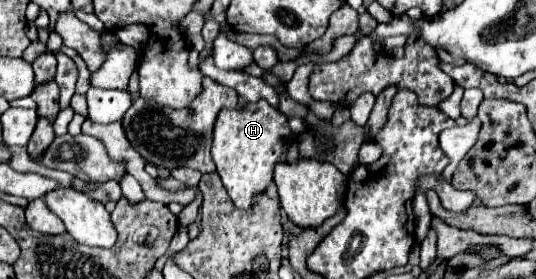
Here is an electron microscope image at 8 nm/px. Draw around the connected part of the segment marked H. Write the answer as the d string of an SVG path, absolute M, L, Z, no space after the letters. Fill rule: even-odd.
M260 100L256 104L246 104L242 110L222 110L214 126L212 160L216 170L232 198L232 202L248 210L254 204L254 196L264 194L274 180L274 166L286 162L286 148L292 142L294 132L288 126L288 118Z

